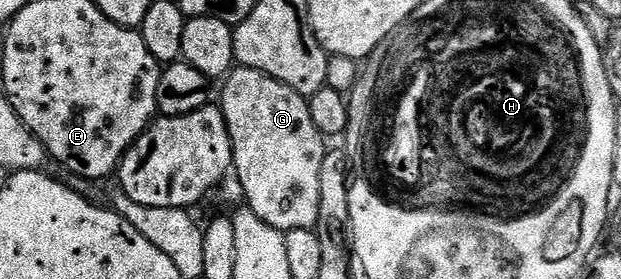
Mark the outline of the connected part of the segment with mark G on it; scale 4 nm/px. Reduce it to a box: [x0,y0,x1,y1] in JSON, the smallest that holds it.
[218,67,326,234]

